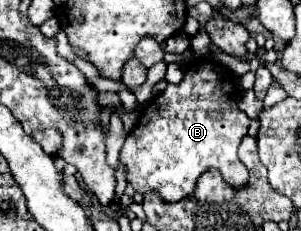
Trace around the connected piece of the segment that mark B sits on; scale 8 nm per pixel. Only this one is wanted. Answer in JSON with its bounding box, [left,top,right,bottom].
[120,60,250,202]

